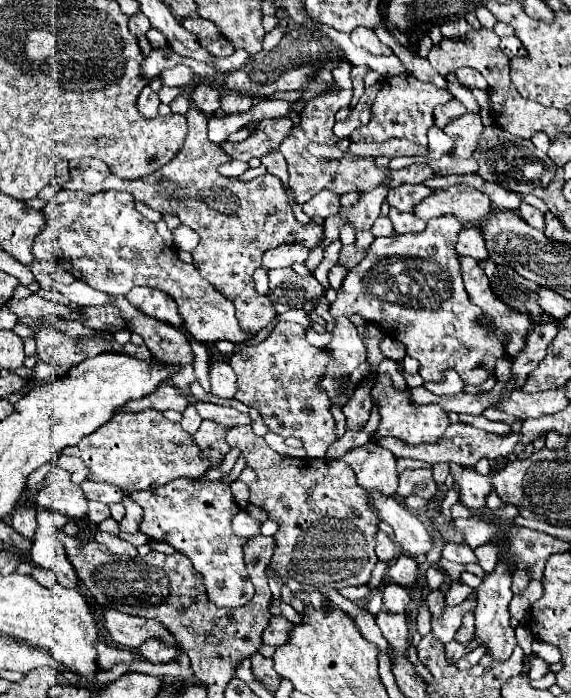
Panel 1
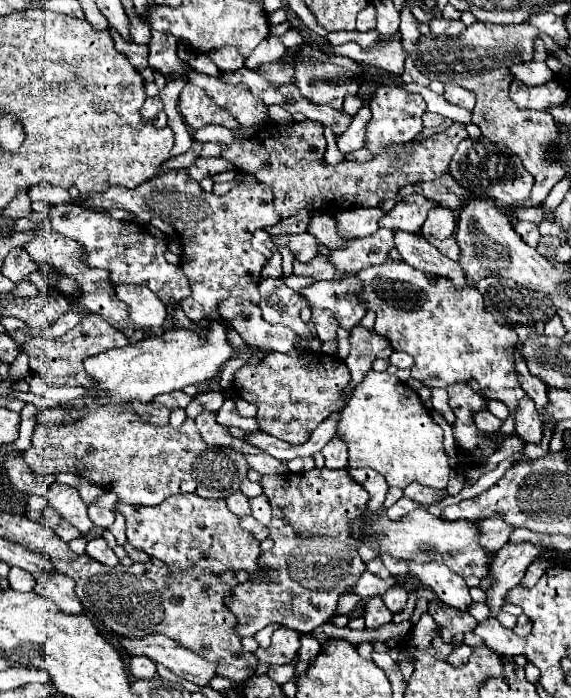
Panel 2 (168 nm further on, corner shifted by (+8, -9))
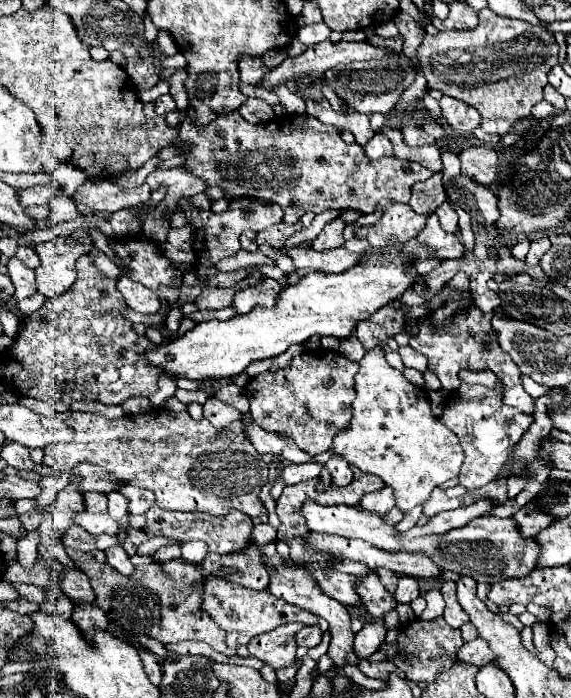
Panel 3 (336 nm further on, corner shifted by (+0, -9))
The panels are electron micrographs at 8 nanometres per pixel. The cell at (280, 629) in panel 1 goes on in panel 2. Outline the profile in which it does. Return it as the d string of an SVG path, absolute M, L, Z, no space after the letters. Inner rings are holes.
M279 627L271 638L271 645L267 649L257 649L255 657L258 662L265 662L269 665L283 665L297 657L301 647L301 633L293 631L289 627Z

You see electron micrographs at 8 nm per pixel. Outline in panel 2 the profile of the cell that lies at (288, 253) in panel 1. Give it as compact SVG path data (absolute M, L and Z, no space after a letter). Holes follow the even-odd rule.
M301 233L301 235L285 235L285 237L281 237L279 241L293 241L291 245L289 245L289 249L293 251L293 255L301 261L301 263L307 263L307 261L311 261L313 257L317 257L319 255L319 241L317 241L317 237L313 237L313 235L309 235L309 233Z

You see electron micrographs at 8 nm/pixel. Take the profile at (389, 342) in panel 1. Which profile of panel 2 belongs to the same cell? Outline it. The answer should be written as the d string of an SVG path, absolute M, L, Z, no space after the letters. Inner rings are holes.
M395 351L395 353L389 357L389 363L393 363L393 365L399 367L399 369L411 369L411 367L413 367L413 359L411 359L409 355L405 355L405 353L399 353L399 351Z

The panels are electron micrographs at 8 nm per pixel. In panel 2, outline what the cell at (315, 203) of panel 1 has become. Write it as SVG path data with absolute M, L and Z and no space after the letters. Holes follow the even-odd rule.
M303 209L301 213L295 213L295 215L291 215L291 217L279 221L279 223L273 225L273 227L267 227L265 231L267 231L269 235L297 235L297 233L307 231L309 219L311 219L311 215Z

